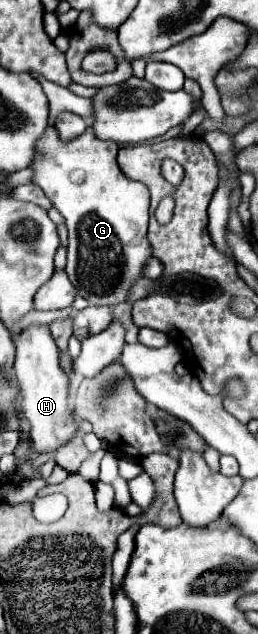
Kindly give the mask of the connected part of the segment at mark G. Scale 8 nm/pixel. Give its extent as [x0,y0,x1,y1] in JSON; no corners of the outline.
[31,127,151,307]

